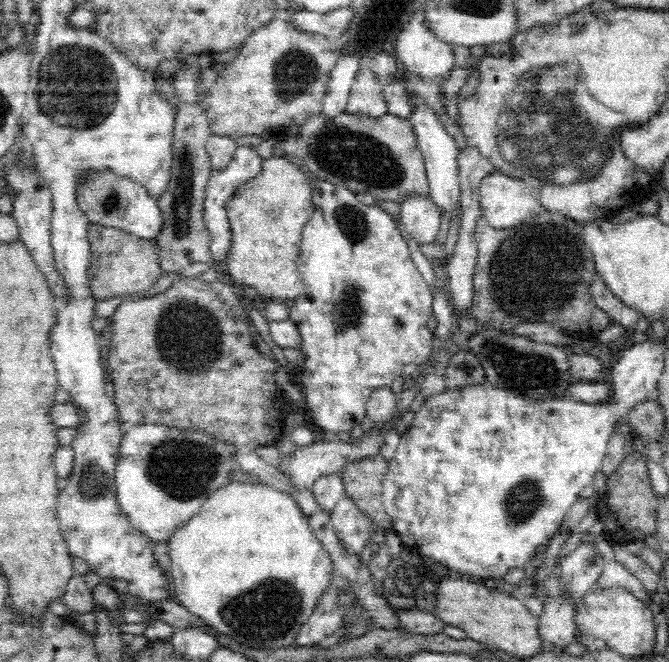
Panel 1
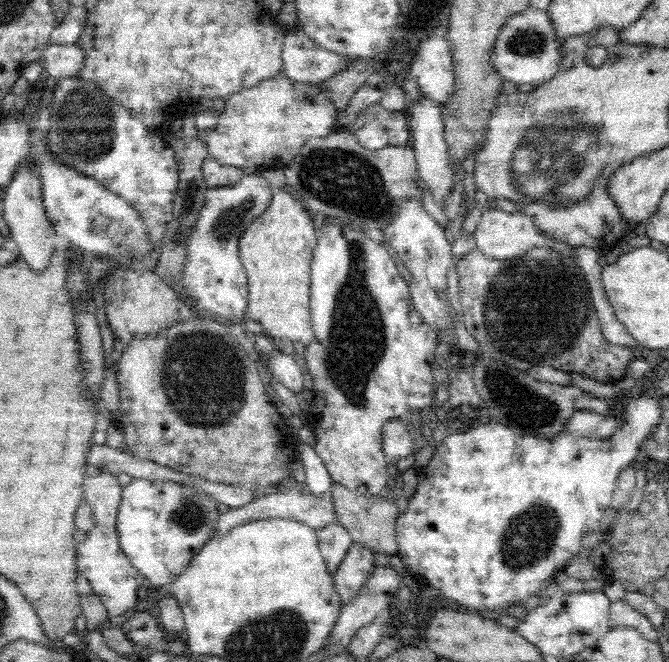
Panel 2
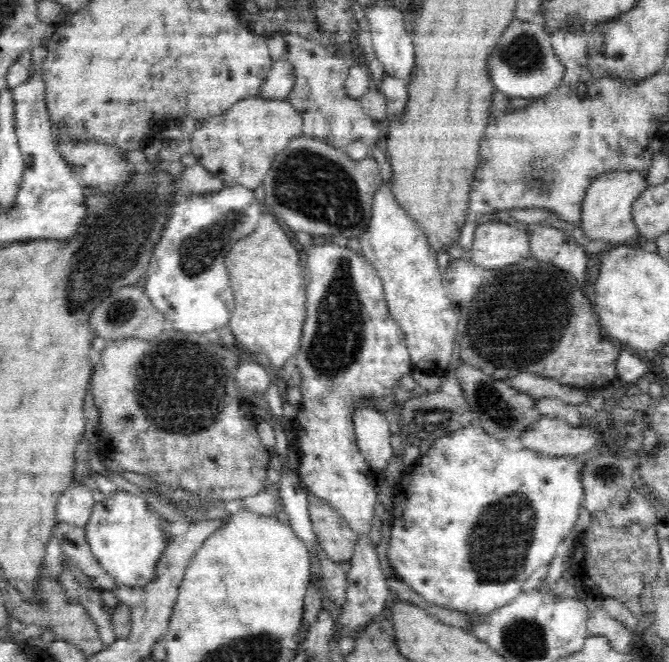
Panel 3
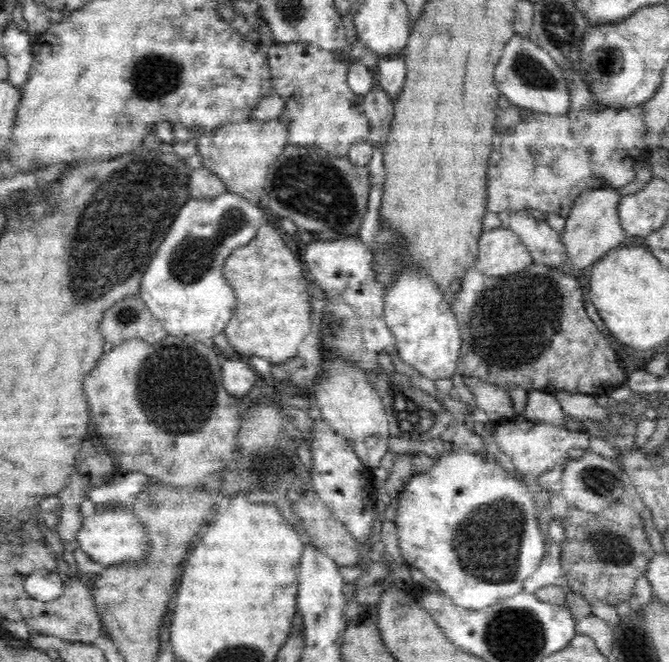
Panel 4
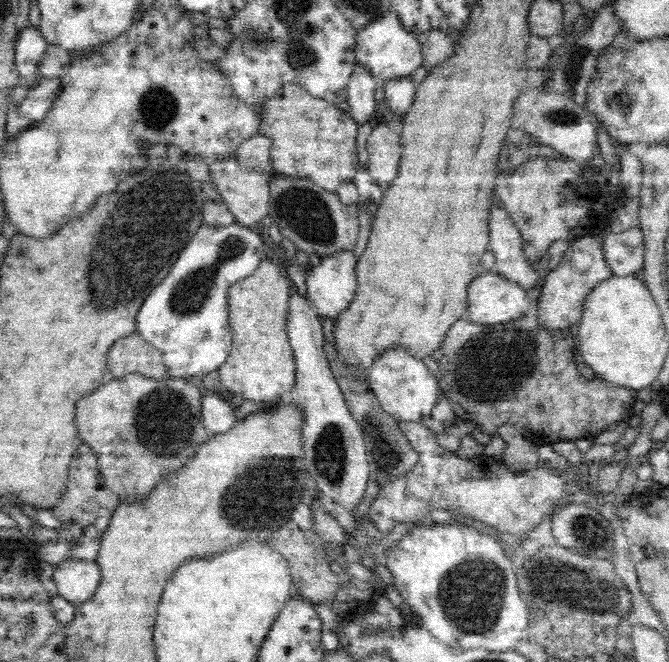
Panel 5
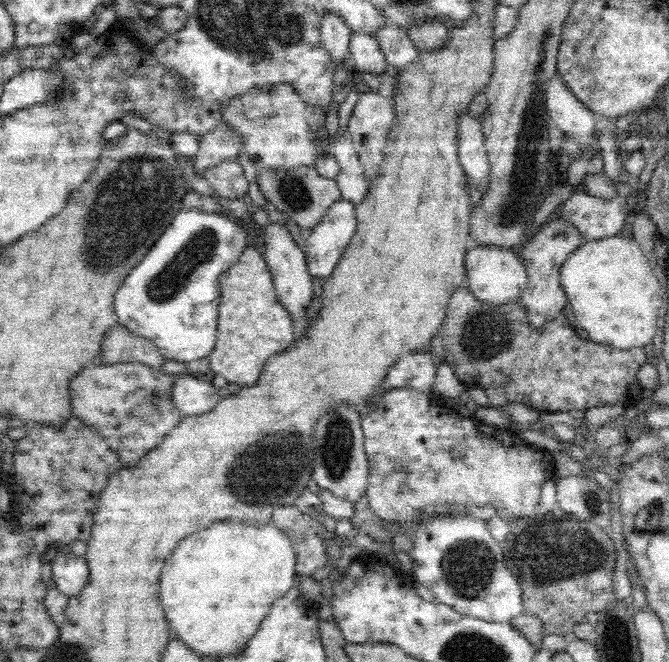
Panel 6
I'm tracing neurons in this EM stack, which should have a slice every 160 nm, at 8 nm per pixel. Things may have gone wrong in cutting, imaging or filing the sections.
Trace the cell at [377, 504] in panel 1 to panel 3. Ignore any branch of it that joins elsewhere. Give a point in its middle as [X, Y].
[336, 537]

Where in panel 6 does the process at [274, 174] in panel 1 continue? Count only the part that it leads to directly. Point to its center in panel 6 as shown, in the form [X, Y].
[252, 326]

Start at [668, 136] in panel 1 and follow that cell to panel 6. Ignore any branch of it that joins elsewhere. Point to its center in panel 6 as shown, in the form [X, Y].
[543, 257]

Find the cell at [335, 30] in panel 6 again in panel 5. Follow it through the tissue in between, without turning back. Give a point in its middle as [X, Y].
[361, 99]

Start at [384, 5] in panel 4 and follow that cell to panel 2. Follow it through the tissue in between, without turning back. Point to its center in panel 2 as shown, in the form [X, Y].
[431, 67]

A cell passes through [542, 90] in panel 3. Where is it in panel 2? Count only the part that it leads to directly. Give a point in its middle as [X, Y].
[527, 51]

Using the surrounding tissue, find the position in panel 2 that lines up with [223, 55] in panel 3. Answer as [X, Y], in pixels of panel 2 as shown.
[238, 49]

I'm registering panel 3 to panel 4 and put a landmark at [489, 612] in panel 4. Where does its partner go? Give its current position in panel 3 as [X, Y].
[490, 617]

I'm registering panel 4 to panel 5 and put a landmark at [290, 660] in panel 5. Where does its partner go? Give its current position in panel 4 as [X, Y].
[310, 630]

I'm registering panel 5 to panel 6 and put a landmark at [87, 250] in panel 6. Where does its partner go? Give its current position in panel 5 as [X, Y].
[108, 266]

